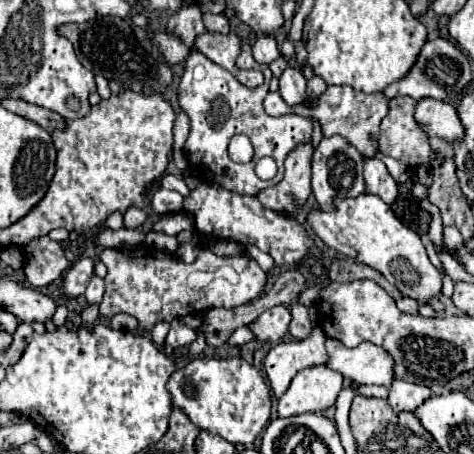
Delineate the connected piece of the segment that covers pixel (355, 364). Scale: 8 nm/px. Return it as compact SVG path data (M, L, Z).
M327 338L325 342L329 362L325 366L349 378L353 384L377 384L389 386L393 382L393 360L375 344L363 342L355 348L345 348L341 342Z

